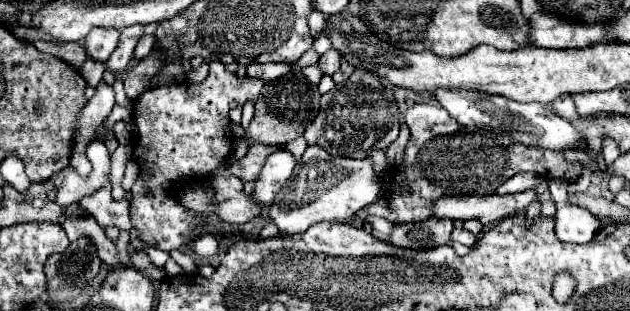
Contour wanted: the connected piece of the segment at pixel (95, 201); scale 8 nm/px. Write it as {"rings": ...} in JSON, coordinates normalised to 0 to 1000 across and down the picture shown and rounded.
{"rings":[[[163,595],[160,608],[154,608],[148,627],[138,627],[132,640],[122,646],[141,691],[151,698],[151,711],[160,730],[173,730],[183,723],[195,743],[208,736],[208,704],[202,691],[205,678],[205,646],[183,646],[176,633],[176,595]]]}

